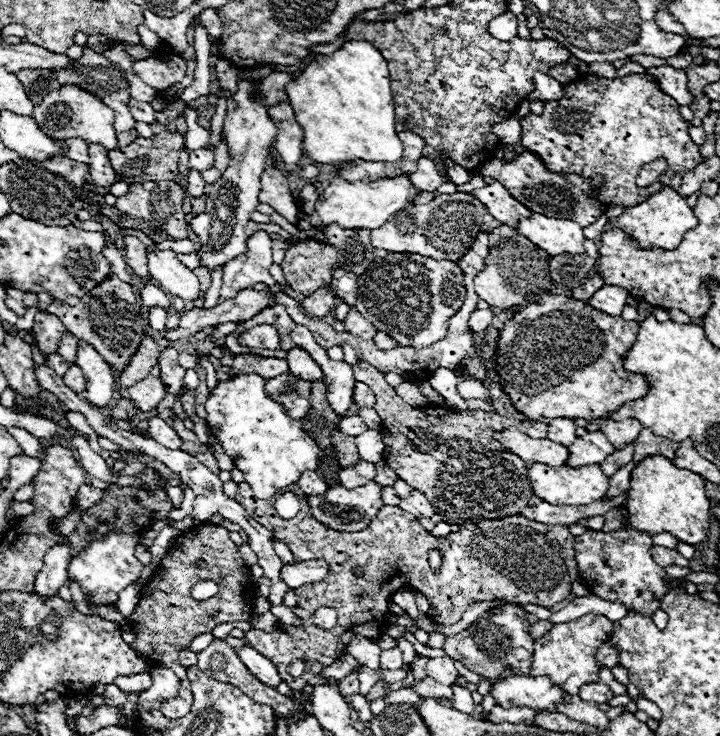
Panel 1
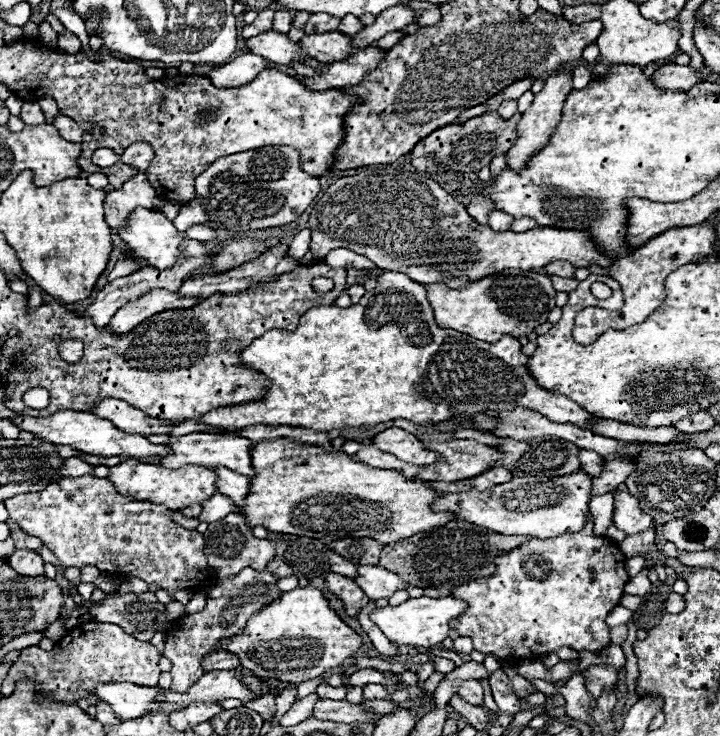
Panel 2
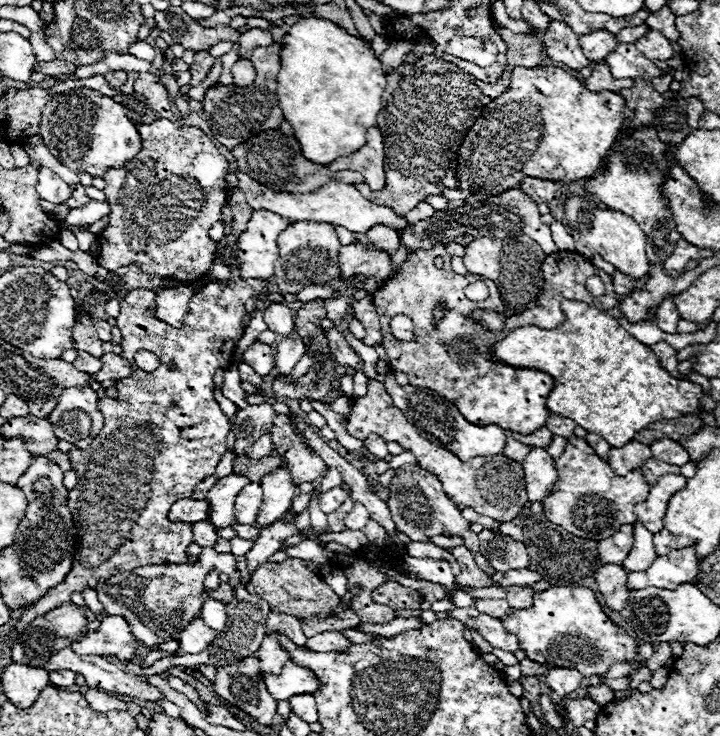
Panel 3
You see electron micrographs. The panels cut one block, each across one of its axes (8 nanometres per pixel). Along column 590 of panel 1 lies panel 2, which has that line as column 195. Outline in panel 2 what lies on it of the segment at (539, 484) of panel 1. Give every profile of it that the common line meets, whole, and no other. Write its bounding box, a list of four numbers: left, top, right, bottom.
[108,458,216,510]

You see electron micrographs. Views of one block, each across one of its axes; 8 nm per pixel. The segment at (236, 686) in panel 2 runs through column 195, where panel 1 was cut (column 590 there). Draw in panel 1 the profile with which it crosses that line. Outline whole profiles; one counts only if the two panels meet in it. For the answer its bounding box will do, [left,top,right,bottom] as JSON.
[578,682,614,704]

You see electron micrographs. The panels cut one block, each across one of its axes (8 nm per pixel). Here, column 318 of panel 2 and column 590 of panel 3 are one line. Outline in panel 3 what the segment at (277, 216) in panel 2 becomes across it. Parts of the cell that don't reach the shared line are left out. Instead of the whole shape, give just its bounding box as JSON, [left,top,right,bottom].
[586,128,678,264]

